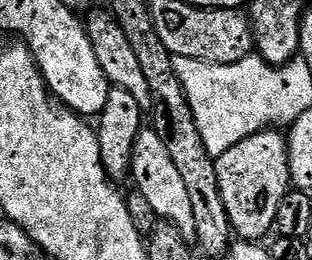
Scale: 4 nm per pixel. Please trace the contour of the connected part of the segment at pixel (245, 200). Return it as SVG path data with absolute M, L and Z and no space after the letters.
M260 130L215 159L218 192L237 239L260 240L267 230L271 231L278 204L289 193L288 143L285 135L276 130Z

